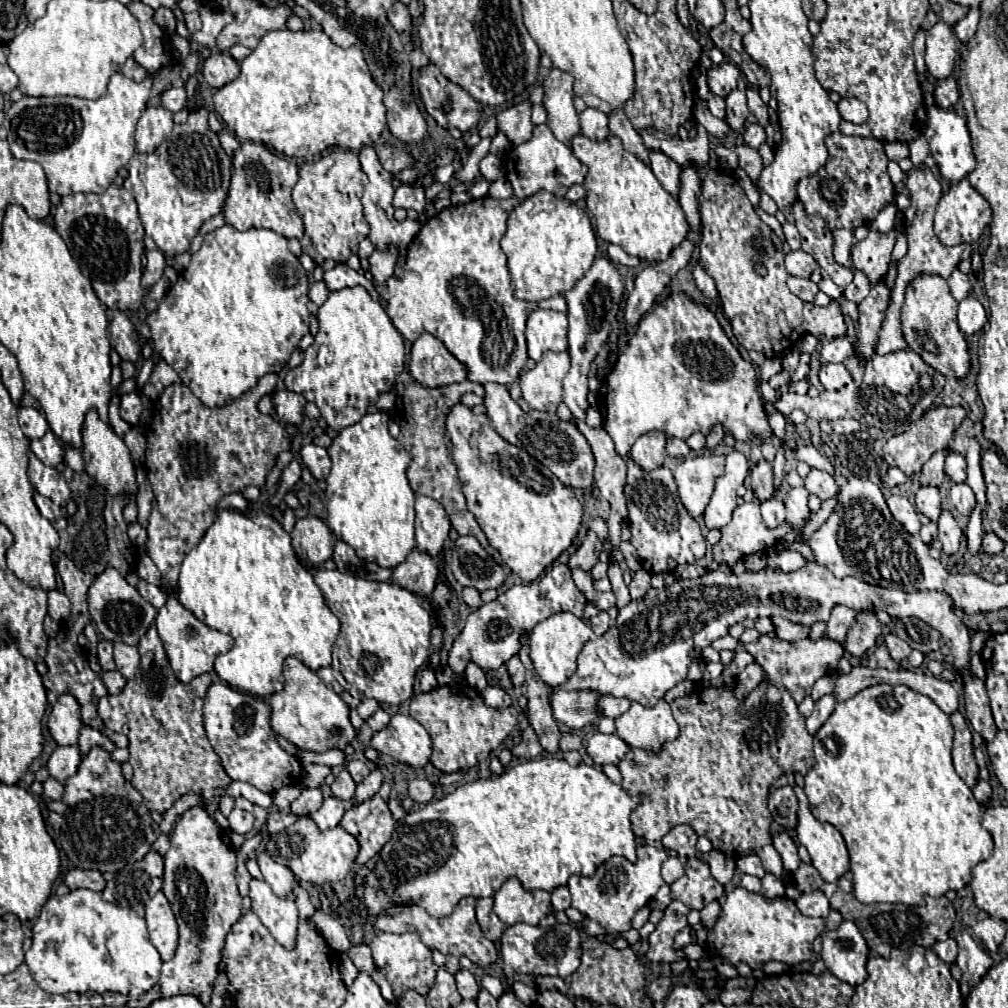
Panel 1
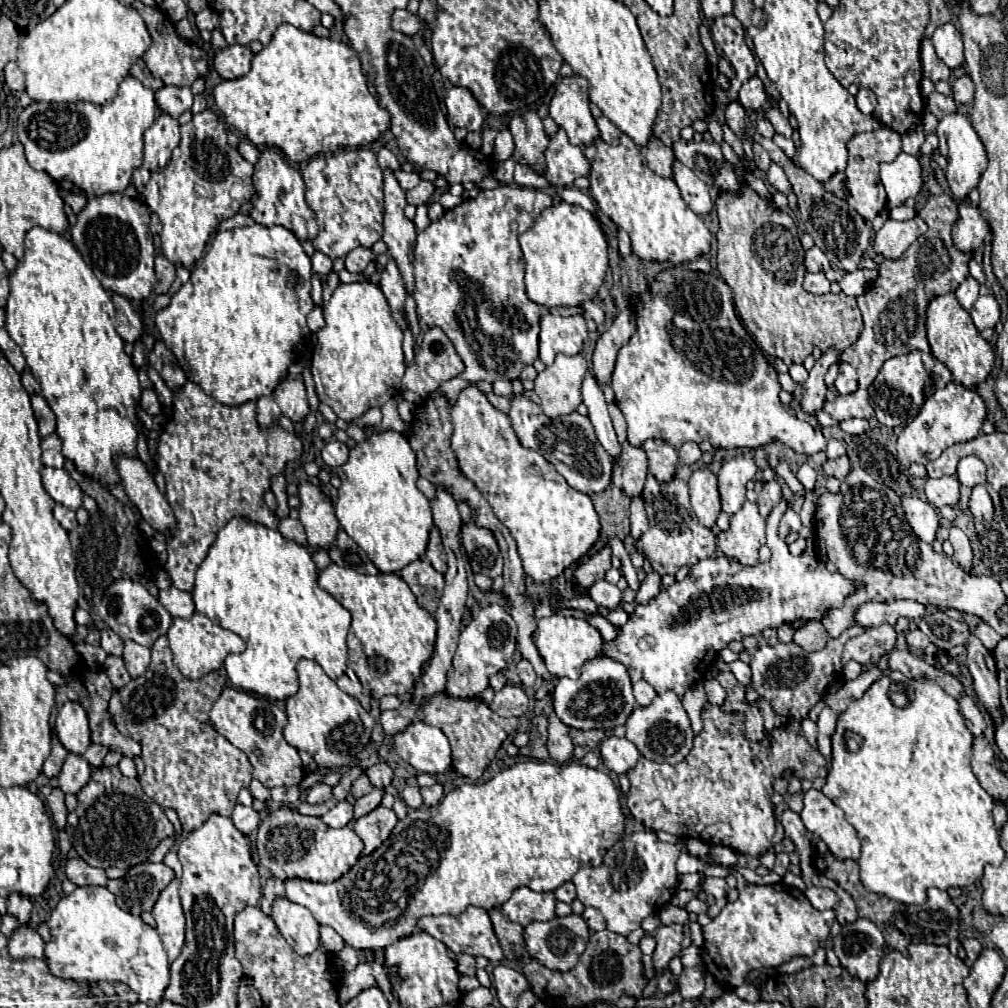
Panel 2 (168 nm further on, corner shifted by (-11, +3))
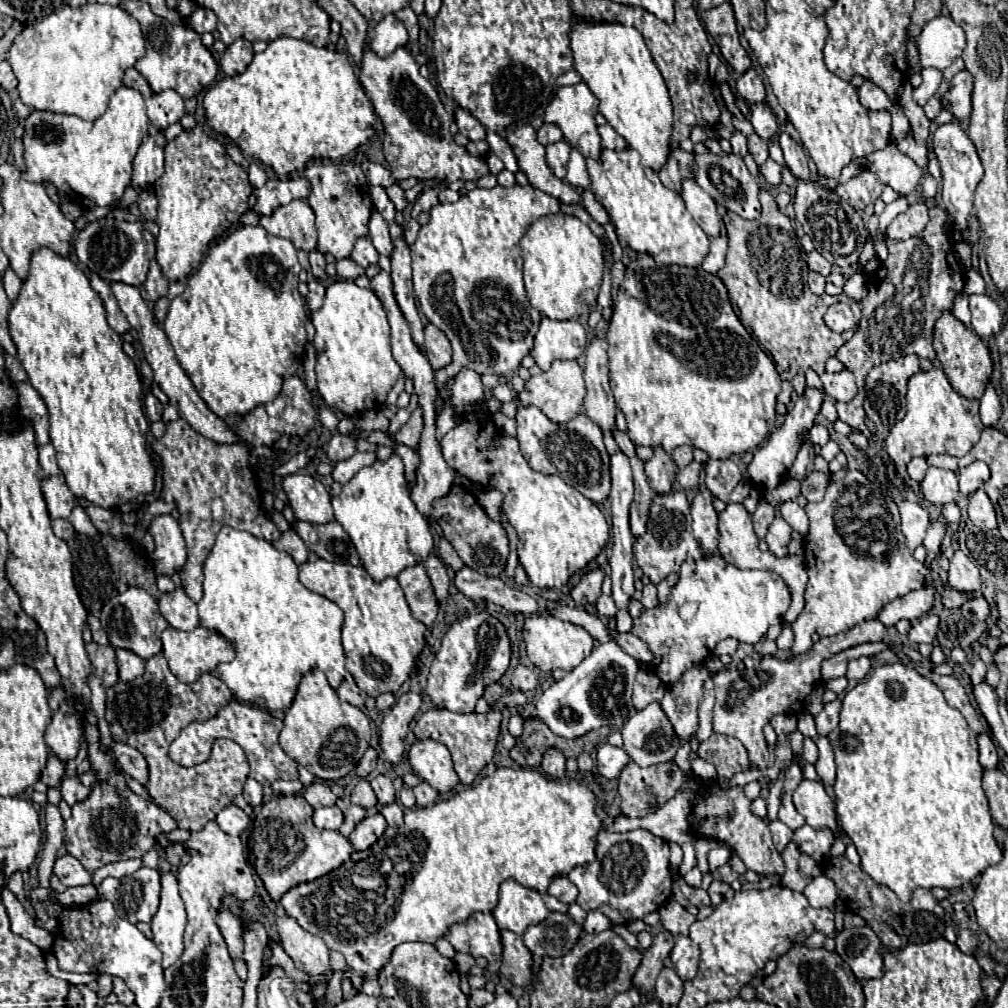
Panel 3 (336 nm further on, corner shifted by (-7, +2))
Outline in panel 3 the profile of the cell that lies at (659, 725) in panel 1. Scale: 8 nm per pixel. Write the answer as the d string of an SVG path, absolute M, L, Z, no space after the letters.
M651 702L647 708L635 712L623 726L623 750L631 756L631 760L639 766L653 766L659 762L671 762L681 748L681 742L677 740L677 734L673 730L673 724L665 716L659 702Z

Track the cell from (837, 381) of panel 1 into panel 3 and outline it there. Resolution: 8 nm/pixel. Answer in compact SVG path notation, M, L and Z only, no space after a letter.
M841 370L837 374L821 374L821 382L825 388L825 394L829 394L835 400L847 402L857 394L855 376L849 370Z

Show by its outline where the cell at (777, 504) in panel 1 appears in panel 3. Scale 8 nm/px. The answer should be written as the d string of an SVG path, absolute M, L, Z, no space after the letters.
M777 514L775 522L769 526L767 536L765 536L765 542L769 544L769 550L775 556L785 556L787 554L787 542L791 540L791 532L793 532L791 526Z

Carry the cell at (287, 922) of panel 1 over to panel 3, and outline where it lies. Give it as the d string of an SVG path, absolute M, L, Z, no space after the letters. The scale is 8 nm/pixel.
M277 916L275 926L281 938L281 944L285 952L293 958L295 966L311 976L311 984L317 984L323 976L323 972L329 970L329 948L319 936L313 936L311 932L305 932L293 920L293 916Z

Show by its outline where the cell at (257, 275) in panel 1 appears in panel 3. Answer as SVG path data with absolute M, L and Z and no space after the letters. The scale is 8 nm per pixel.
M239 226L239 228L233 228L227 236L223 236L219 242L215 242L209 248L209 252L207 252L201 268L195 270L189 276L189 282L187 282L183 294L179 294L175 300L171 300L171 308L169 308L167 318L163 322L163 330L165 330L169 342L171 342L173 350L175 350L175 356L177 356L181 368L187 372L187 376L195 384L199 396L205 400L205 404L217 416L223 418L227 414L247 414L255 406L267 404L267 402L275 400L275 396L281 392L285 370L289 368L289 376L295 374L295 370L297 370L297 358L305 350L305 322L307 322L307 314L303 310L303 302L301 302L301 296L297 292L299 272L301 272L301 266L299 266L299 260L297 260L297 250L295 250L295 246L293 246L291 240L281 238L281 236L273 236L263 226Z

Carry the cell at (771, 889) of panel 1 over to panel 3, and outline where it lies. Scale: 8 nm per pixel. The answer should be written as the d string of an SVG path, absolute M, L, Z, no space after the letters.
M779 820L769 822L769 830L771 830L771 834L773 834L775 850L781 854L781 852L787 848L787 844L791 842L791 834L793 834L793 832L791 832L783 822L779 822Z

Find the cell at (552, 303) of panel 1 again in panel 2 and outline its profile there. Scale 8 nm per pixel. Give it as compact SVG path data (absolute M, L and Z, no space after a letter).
M595 301L583 303L581 307L585 309L585 319L593 319L597 323L597 327L603 327L603 323L605 323L605 311Z

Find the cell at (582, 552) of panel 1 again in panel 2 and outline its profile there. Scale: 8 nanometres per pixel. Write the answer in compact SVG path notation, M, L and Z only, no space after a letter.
M605 545L599 553L589 557L587 563L581 563L575 569L577 585L583 589L589 589L595 581L603 579L609 569L611 569L611 549L609 549L609 545Z

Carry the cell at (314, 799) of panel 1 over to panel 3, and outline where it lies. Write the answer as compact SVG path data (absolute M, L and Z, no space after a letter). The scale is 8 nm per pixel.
M313 782L309 788L305 788L303 798L307 800L309 806L313 808L323 808L323 806L333 806L337 796L331 792L331 788L325 782Z

